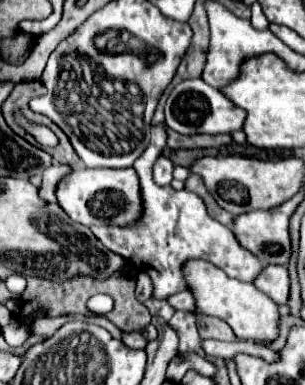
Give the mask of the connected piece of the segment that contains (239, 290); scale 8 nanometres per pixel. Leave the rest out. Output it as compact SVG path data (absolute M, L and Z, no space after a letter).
M191 261L185 267L185 281L197 299L199 311L227 321L237 339L273 343L279 337L279 305L261 293L253 283L229 279L219 267L207 261Z

